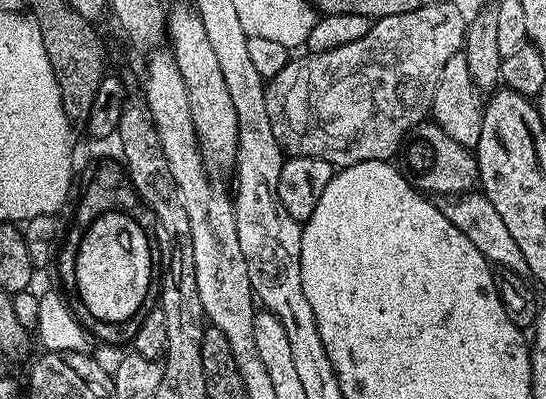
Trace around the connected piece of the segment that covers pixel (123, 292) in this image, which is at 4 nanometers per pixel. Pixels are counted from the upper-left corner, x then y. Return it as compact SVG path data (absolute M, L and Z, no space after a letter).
M103 210L100 217L90 222L82 232L76 253L74 287L86 306L85 314L99 318L103 323L124 322L137 316L142 311L144 297L152 291L146 284L146 275L154 275L156 271L147 228L145 231L132 216L118 210Z

